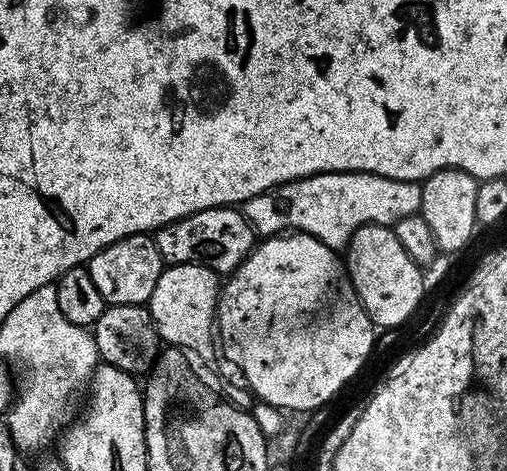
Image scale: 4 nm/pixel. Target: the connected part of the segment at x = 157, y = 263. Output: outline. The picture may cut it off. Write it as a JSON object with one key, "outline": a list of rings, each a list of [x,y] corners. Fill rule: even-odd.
{"outline":[[[136,234],[115,240],[115,244],[103,248],[87,263],[87,269],[95,288],[99,288],[99,293],[108,305],[143,306],[148,303],[151,292],[155,292],[155,284],[159,284],[159,276],[166,265],[159,256],[156,237]]]}

